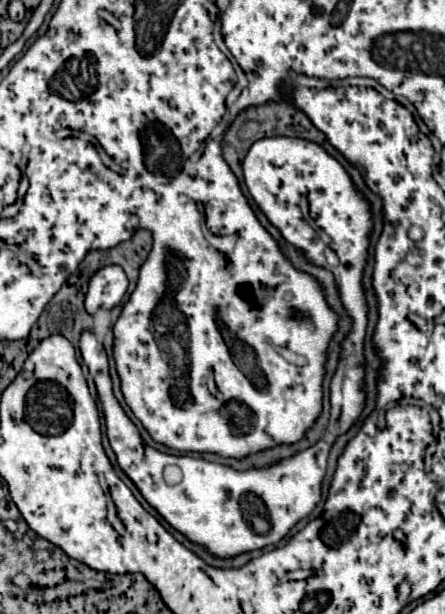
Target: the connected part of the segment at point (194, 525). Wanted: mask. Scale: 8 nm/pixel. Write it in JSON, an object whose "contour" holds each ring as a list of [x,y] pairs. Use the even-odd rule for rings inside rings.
{"contour":[[[81,350],[81,356],[95,380],[105,414],[107,438],[121,470],[175,530],[185,534],[191,542],[205,546],[213,556],[231,558],[241,552],[277,544],[301,518],[309,516],[321,500],[321,482],[327,468],[327,454],[331,450],[329,440],[317,440],[313,446],[299,450],[289,458],[243,472],[195,456],[159,452],[145,446],[139,428],[115,398],[105,350]],[[175,473],[178,479],[183,477],[179,484],[174,483]]]}

